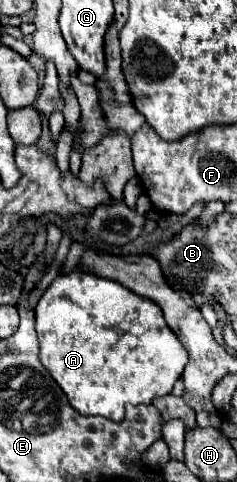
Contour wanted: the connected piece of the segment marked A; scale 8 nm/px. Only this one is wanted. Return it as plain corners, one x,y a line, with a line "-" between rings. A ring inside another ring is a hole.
72,271
68,275
58,275
50,283
36,305
36,333
42,365
50,371
80,415
100,415
122,421
126,405
148,405
154,397
168,395
188,363
184,345
180,345
180,339
164,325
164,315
154,301
92,273

